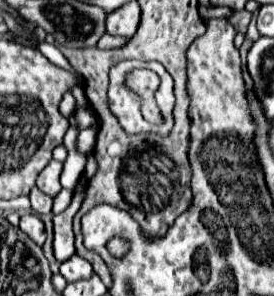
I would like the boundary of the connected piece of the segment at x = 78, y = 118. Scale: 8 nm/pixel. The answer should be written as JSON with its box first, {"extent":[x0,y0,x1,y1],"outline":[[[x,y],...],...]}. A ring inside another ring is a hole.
{"extent":[73,107,95,131],"outline":[[[79,107],[73,119],[75,119],[75,123],[77,123],[79,131],[83,131],[83,129],[87,129],[91,123],[95,123],[95,115],[91,117],[91,111],[89,111],[87,107]]]}

